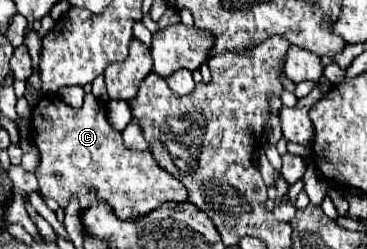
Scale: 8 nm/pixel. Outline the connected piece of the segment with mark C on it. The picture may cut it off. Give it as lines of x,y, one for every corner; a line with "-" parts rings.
44,95
32,111
32,139
40,151
40,165
36,169
36,177
40,183
40,193
46,199
56,199
60,207
68,205
68,199
76,195
80,199
80,209
88,209
94,201
110,201
114,213
118,217
138,217
138,213
148,213
156,209
162,201
186,201
186,187
172,177
166,169
162,169
150,151
130,151
124,147
120,131
116,131
104,111
104,103
100,103
94,95
84,97
84,105
74,109
66,105
58,95

